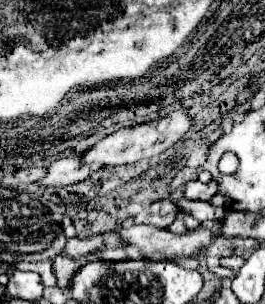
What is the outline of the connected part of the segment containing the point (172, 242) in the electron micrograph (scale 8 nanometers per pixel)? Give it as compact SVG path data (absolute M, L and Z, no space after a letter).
M128 226L118 232L120 240L138 246L144 252L144 258L160 258L160 260L174 260L174 258L190 258L192 254L204 250L212 240L214 234L210 230L190 230L188 234L172 234L168 230L158 230L154 226Z

